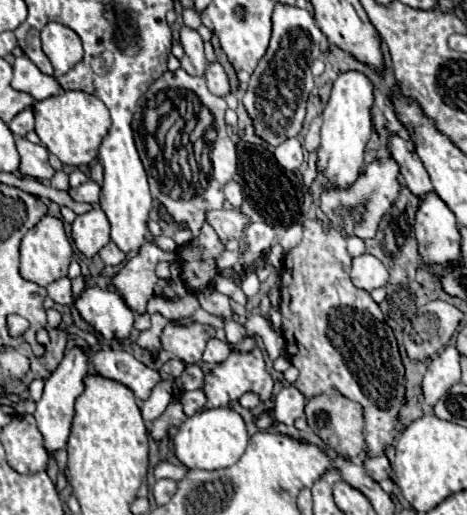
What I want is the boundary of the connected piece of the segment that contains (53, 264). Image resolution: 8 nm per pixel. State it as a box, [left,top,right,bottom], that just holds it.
[19,216,73,288]

